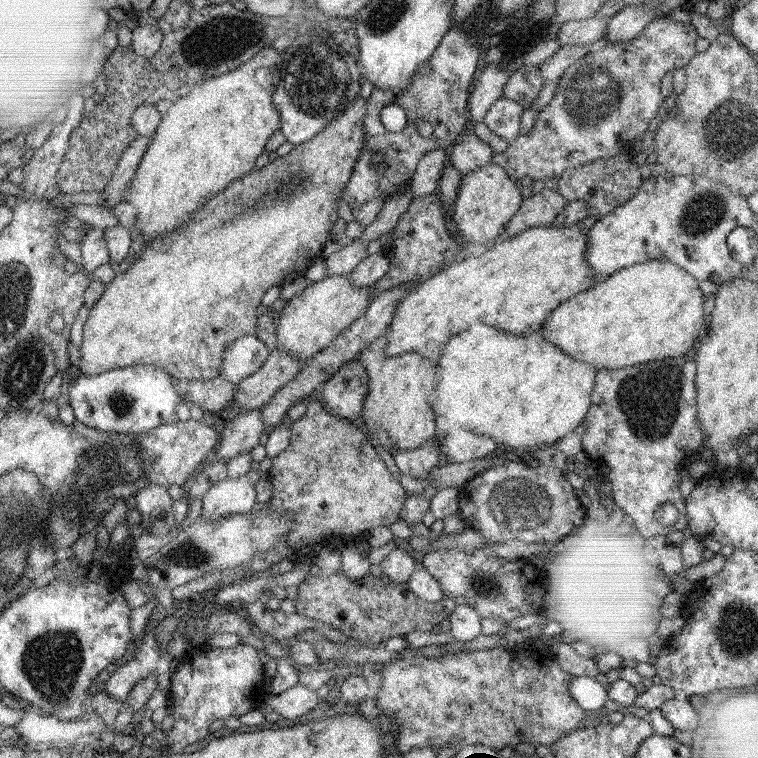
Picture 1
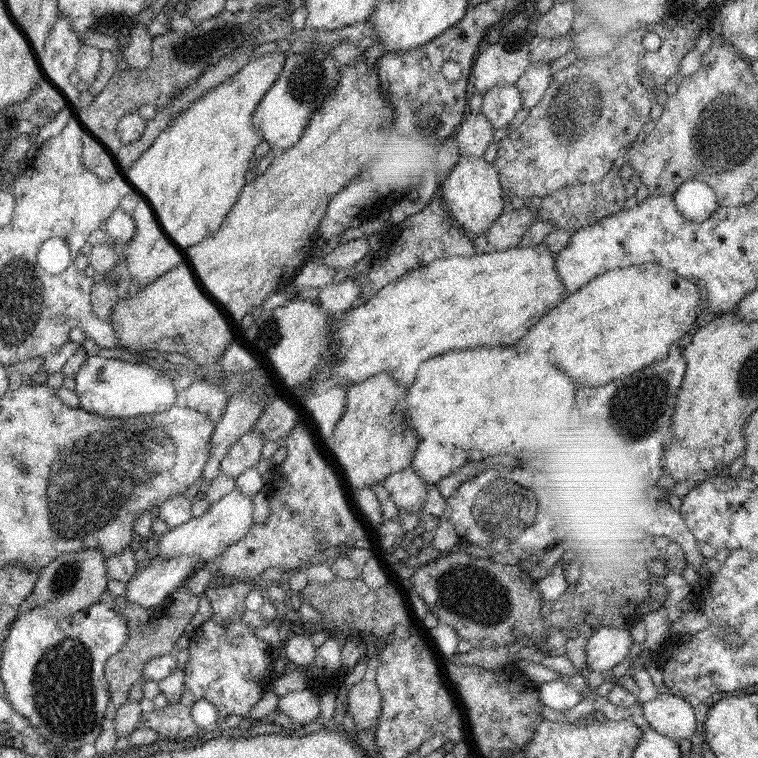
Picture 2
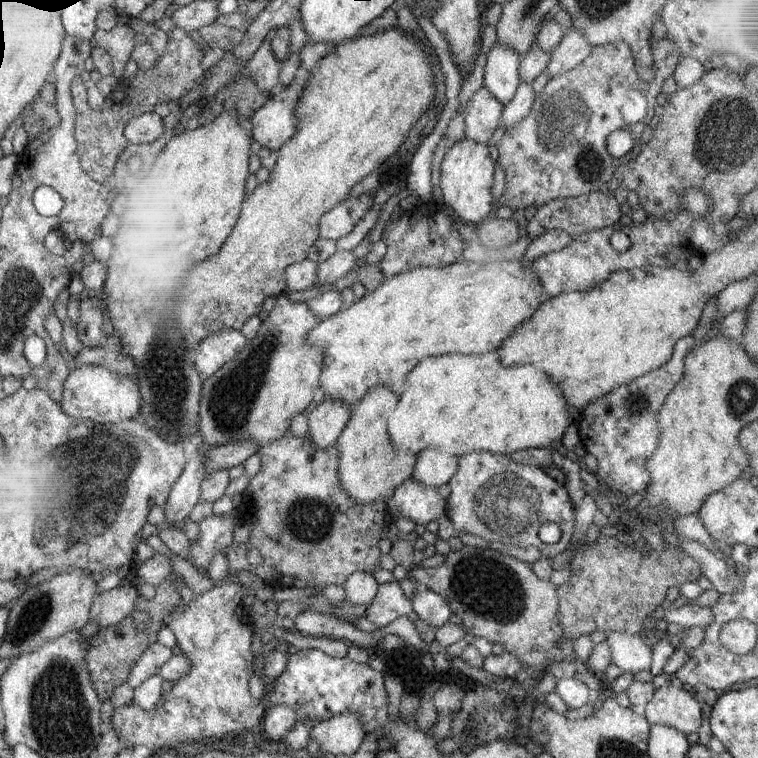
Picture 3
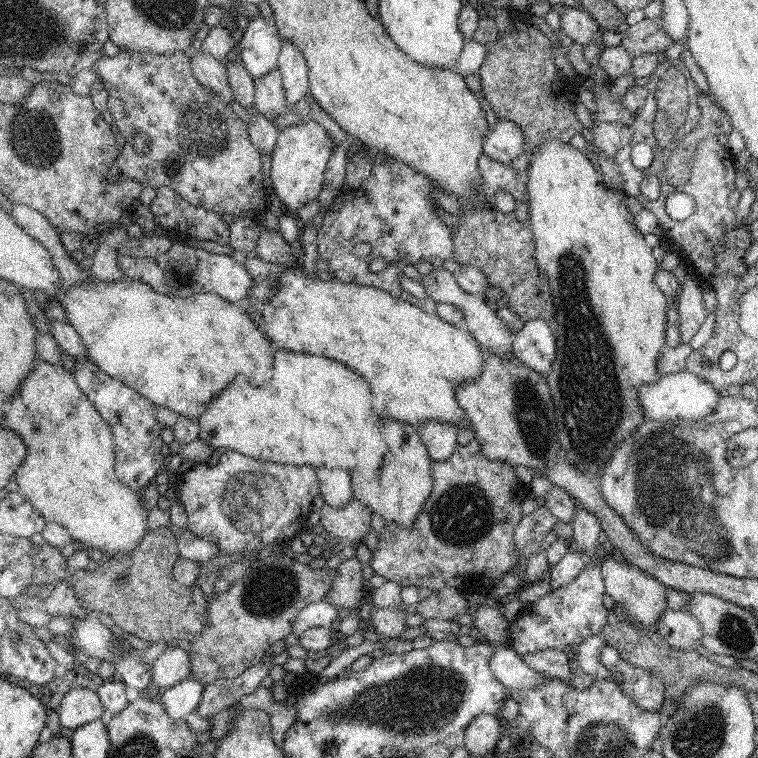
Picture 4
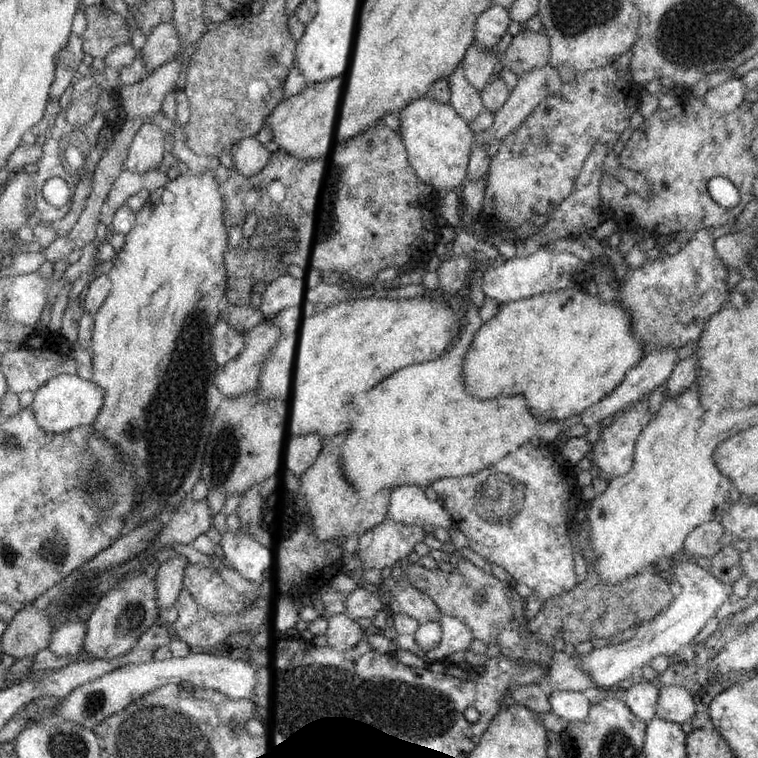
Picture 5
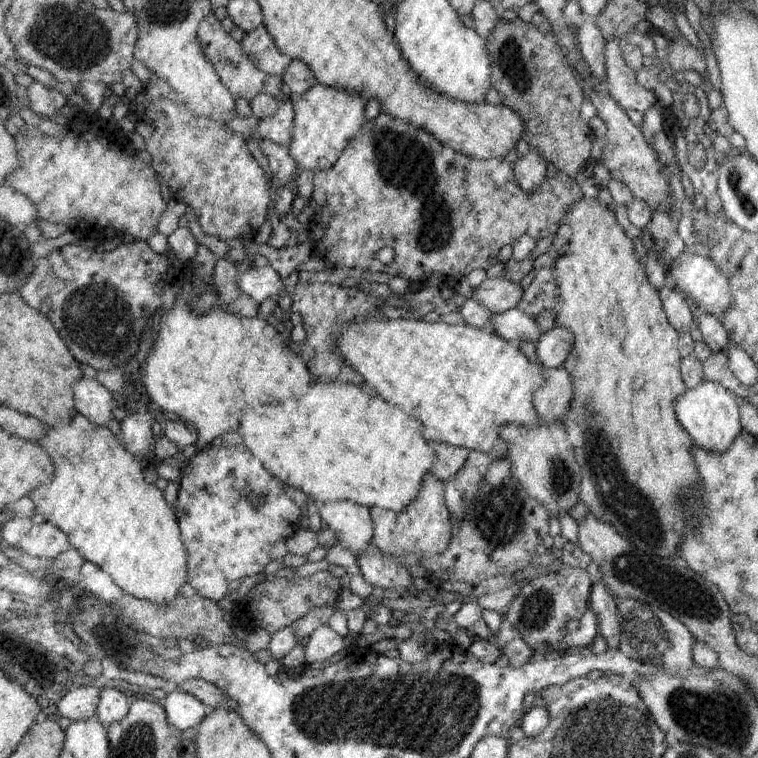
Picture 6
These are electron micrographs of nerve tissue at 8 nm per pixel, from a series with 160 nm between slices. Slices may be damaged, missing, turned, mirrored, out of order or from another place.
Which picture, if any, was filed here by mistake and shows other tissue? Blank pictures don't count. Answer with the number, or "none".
none

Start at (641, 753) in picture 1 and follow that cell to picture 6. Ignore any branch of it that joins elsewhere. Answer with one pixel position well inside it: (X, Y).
(85, 748)

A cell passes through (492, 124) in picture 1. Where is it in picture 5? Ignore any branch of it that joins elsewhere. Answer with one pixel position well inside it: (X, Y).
(492, 25)

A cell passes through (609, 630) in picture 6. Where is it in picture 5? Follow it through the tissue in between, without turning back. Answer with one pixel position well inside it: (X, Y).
(169, 576)

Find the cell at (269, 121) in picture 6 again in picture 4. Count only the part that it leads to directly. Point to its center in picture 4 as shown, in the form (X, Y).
(291, 66)

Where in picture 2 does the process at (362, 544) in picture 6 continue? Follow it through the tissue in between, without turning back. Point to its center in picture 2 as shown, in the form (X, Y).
(434, 463)

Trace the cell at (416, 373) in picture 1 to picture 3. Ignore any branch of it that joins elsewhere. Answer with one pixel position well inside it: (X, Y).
(372, 468)

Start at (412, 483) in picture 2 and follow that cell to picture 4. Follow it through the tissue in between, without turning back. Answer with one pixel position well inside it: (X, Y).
(349, 526)

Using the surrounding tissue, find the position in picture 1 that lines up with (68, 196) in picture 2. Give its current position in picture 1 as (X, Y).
(59, 202)

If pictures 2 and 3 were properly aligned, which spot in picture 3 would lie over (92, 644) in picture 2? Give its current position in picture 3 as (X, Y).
(86, 648)

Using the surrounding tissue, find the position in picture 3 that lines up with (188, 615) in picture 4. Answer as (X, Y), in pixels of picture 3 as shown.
(569, 615)

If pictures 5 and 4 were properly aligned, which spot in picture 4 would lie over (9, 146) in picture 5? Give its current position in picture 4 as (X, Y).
(751, 146)

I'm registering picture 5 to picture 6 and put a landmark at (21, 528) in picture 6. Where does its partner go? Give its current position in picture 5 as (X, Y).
(732, 528)

